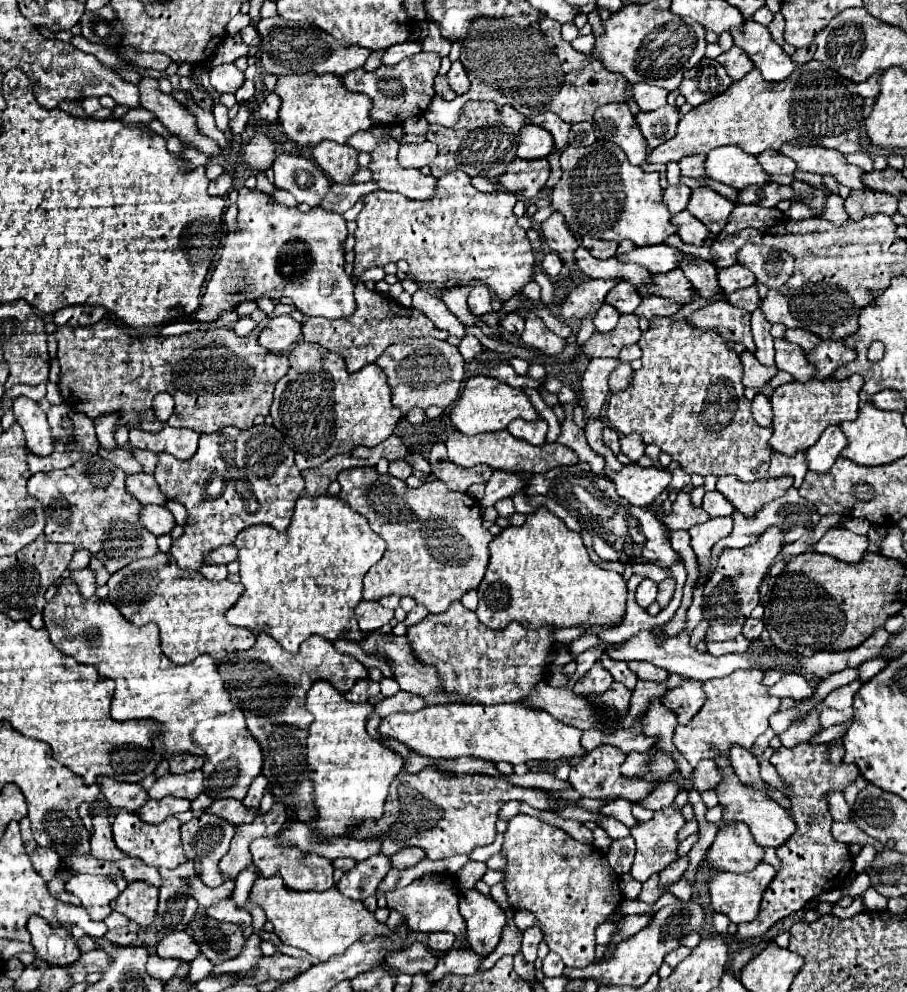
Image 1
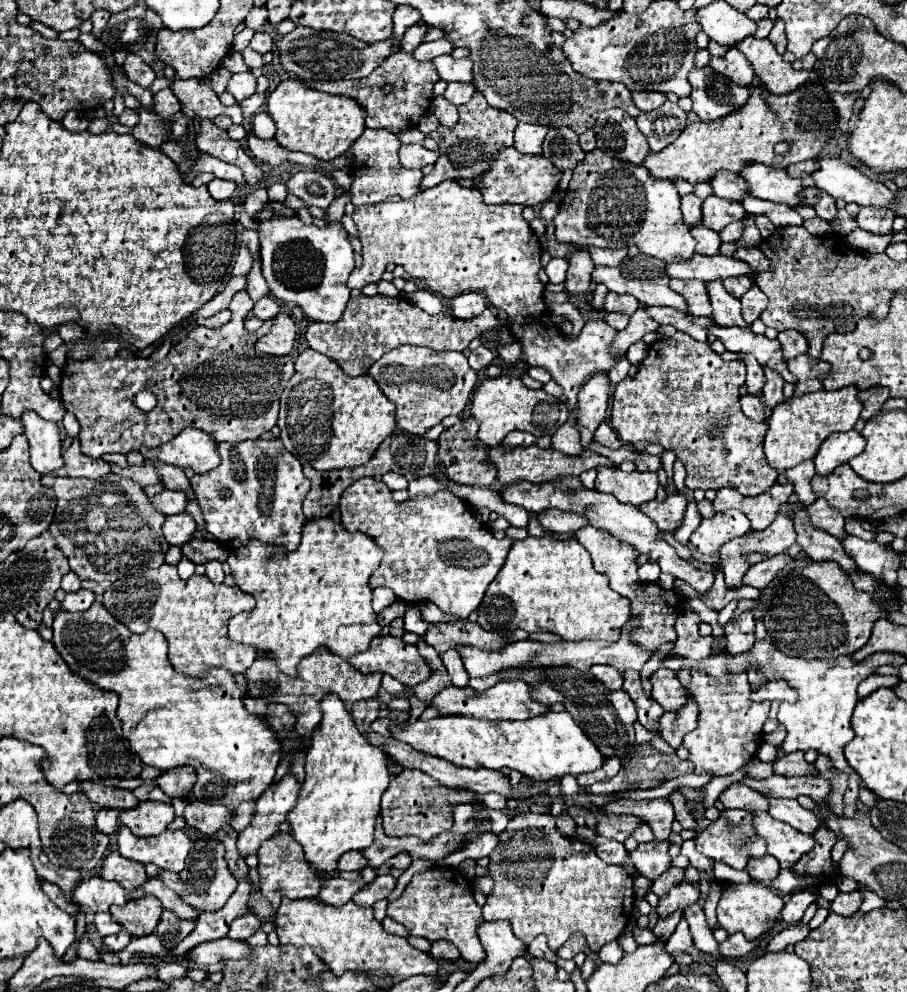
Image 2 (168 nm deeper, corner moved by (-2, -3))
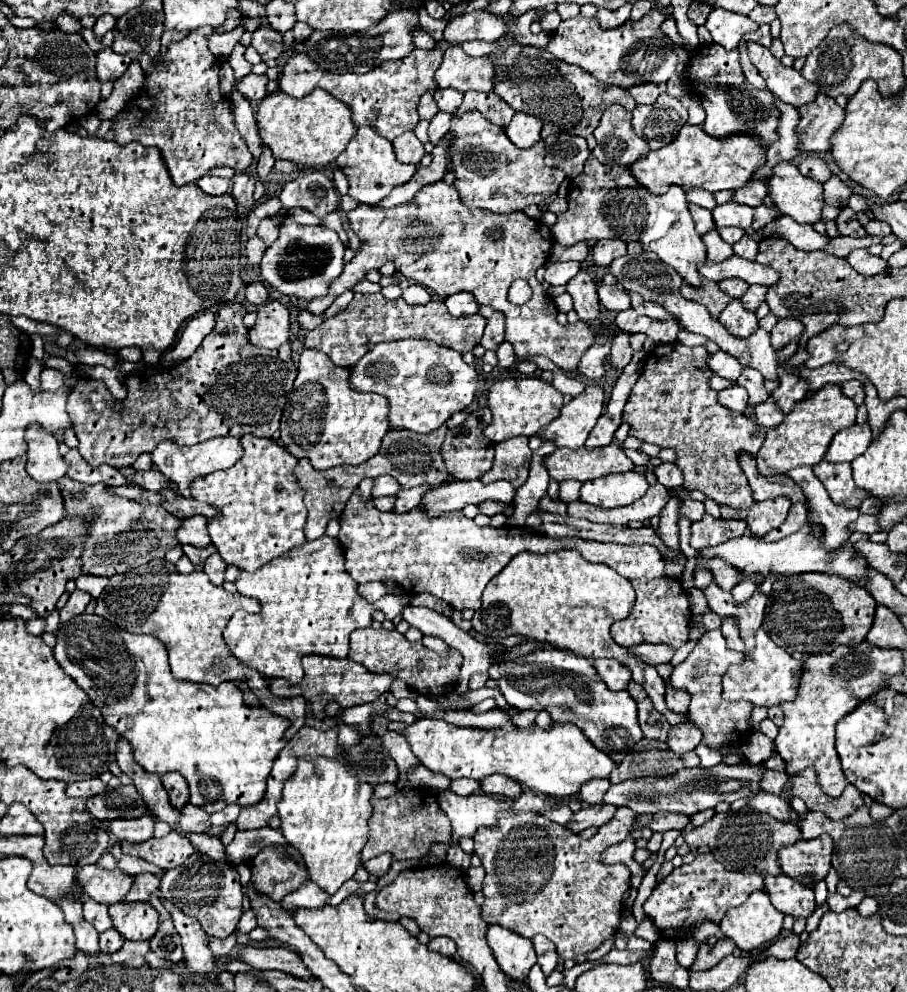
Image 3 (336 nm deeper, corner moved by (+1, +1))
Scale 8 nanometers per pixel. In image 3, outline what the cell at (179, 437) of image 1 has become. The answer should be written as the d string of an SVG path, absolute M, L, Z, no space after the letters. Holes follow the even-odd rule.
M216 437L216 439L210 439L210 441L202 441L198 445L190 445L190 447L178 447L174 445L172 441L162 441L156 451L152 453L152 461L154 465L170 479L174 481L178 487L178 493L180 495L186 495L186 497L192 497L190 493L190 483L202 475L208 475L208 473L214 473L218 469L228 469L232 467L238 459L242 457L242 445L240 445L240 439L238 437Z

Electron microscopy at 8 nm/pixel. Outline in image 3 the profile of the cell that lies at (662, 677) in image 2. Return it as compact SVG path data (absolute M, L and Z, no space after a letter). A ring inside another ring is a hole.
M666 687L666 705L674 713L686 713L690 705L690 695L686 691L676 691L672 687Z

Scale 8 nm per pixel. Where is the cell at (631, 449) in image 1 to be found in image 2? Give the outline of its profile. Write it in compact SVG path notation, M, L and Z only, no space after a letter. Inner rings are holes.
M633 451L635 453L635 467L637 471L657 471L661 467L661 459L649 453L641 453L641 451Z

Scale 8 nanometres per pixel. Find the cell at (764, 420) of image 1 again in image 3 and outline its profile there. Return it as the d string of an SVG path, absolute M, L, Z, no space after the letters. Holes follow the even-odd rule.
M732 385L728 389L722 389L718 393L718 403L722 403L724 407L732 409L732 411L738 411L742 413L746 409L746 403L748 403L748 395L746 391L740 387L740 385Z

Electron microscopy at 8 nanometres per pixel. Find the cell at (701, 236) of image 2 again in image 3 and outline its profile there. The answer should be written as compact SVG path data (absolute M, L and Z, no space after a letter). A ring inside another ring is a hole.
M716 231L706 233L702 239L704 239L706 247L708 247L708 259L710 259L710 261L722 263L722 261L730 259L730 255L734 255L732 245L726 245L726 243L720 239L720 235L718 235Z

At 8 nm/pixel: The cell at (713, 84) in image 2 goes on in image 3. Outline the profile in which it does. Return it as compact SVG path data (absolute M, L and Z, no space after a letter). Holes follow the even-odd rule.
M744 83L740 89L738 87L718 87L718 89L708 89L696 87L702 107L706 111L706 121L704 121L704 131L710 133L716 139L726 139L730 135L754 135L760 139L764 147L770 147L772 143L778 141L778 121L780 121L780 111L776 107L776 97L768 89L756 89L750 83Z

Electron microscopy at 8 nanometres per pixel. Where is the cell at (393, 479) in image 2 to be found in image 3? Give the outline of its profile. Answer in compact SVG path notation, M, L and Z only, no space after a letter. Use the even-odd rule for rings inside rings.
M380 475L374 479L372 497L384 497L384 495L396 495L400 491L400 485L390 475Z

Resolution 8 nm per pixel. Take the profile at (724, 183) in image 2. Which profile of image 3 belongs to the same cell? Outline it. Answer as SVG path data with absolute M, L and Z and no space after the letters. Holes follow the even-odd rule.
M754 181L750 187L742 187L736 191L734 201L740 205L748 205L748 207L758 207L762 205L764 197L768 195L768 187L760 181Z

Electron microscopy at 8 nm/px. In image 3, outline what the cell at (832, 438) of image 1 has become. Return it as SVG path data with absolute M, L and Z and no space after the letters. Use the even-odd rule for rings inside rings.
M852 425L848 429L842 429L834 435L828 453L826 453L826 461L830 463L840 463L840 461L854 461L858 455L862 455L866 451L866 447L872 441L872 433L870 433L870 425Z

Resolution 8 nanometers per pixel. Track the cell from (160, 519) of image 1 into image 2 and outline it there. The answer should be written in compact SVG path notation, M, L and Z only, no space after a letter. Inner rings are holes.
M189 513L181 515L167 515L163 523L163 535L169 545L183 545L195 533L195 521Z

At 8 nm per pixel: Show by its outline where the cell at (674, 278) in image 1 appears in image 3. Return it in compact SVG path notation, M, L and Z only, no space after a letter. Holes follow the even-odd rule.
M702 279L702 287L690 287L690 285L684 283L680 291L682 291L682 295L684 295L686 299L702 303L702 305L710 311L712 319L718 319L718 315L720 315L722 309L726 307L726 303L732 301L730 295L726 295L726 293L722 293L722 291L718 289L718 283L706 281L706 279Z

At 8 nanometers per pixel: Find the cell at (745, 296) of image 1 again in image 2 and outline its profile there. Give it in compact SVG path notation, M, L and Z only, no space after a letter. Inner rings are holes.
M755 285L755 287L751 287L751 289L741 297L741 305L743 305L743 319L751 325L751 323L761 315L761 311L765 311L765 307L767 307L765 293Z

